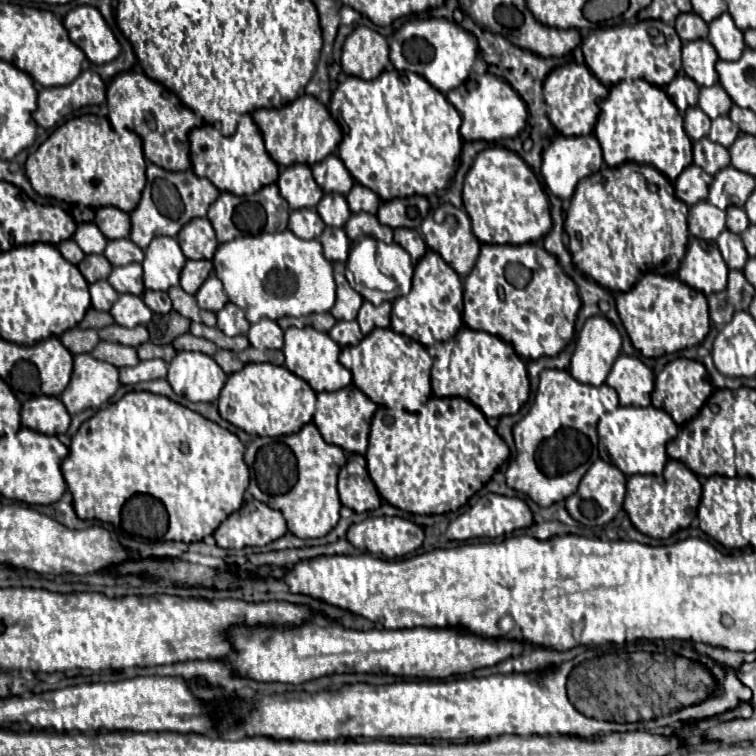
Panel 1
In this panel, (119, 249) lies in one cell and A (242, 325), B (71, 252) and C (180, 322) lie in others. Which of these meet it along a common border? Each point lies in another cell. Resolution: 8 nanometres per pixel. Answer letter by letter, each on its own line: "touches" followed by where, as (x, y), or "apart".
A: apart
B: apart
C: apart

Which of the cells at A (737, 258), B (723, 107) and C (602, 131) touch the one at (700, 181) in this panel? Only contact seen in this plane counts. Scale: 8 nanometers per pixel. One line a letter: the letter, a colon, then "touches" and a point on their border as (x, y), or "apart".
A: apart
B: apart
C: touches (682, 170)

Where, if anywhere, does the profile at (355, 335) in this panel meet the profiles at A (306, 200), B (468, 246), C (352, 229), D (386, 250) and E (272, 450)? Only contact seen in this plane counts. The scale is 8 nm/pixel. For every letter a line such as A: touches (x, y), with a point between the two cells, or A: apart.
A: apart
B: apart
C: apart
D: apart
E: apart

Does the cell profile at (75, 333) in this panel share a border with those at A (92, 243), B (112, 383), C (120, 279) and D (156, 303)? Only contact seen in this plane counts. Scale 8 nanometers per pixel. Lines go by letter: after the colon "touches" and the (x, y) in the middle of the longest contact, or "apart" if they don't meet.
A: apart
B: touches (81, 352)
C: apart
D: apart

